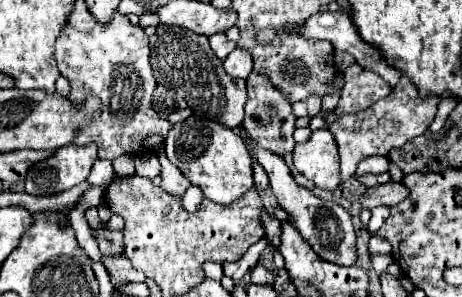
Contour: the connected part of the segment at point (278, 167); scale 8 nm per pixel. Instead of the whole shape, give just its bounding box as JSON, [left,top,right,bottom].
[252,145,358,265]

